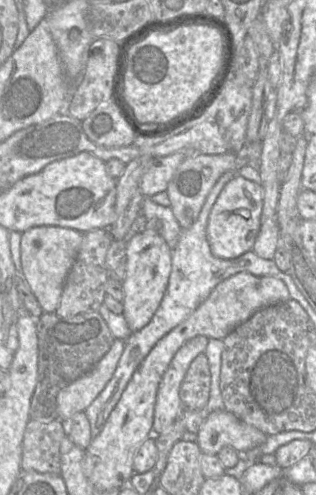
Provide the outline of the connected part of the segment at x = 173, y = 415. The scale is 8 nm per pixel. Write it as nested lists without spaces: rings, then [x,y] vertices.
[[[196,336],[186,341],[176,352],[160,381],[153,419],[153,435],[159,435],[176,421],[183,411],[179,397],[181,383],[193,360],[204,353],[210,338]]]

